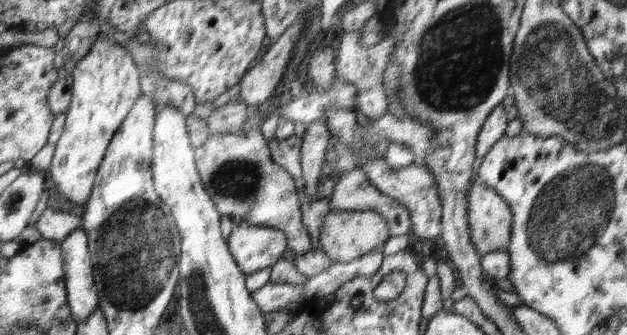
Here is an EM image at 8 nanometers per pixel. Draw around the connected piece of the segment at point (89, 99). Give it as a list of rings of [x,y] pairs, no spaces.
[[[99,35],[93,49],[82,58],[72,75],[73,94],[64,129],[55,143],[51,166],[46,170],[48,184],[56,185],[69,201],[67,207],[89,201],[106,148],[141,94],[139,66],[130,52],[121,44]]]

